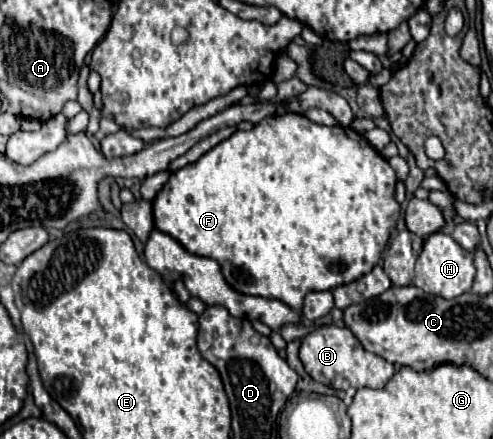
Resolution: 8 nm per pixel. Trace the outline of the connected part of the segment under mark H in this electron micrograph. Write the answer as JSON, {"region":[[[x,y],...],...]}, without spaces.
{"region":[[[438,231],[438,233],[432,233],[424,241],[424,249],[416,261],[414,285],[426,293],[432,293],[432,295],[438,295],[444,299],[454,299],[472,289],[474,275],[476,275],[476,267],[474,267],[472,253],[462,249],[450,235]]]}

